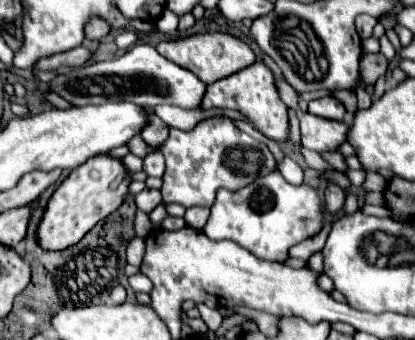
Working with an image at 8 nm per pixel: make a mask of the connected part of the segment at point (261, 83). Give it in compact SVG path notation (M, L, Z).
M253 62L251 66L247 66L245 70L241 70L239 74L227 76L223 80L217 80L213 84L207 86L207 92L203 96L201 108L209 110L209 108L231 108L231 110L239 110L243 114L249 116L251 124L263 132L267 138L273 138L277 142L287 140L289 134L289 118L287 118L287 106L281 102L277 86L275 86L275 78L273 72L263 64L263 62Z

